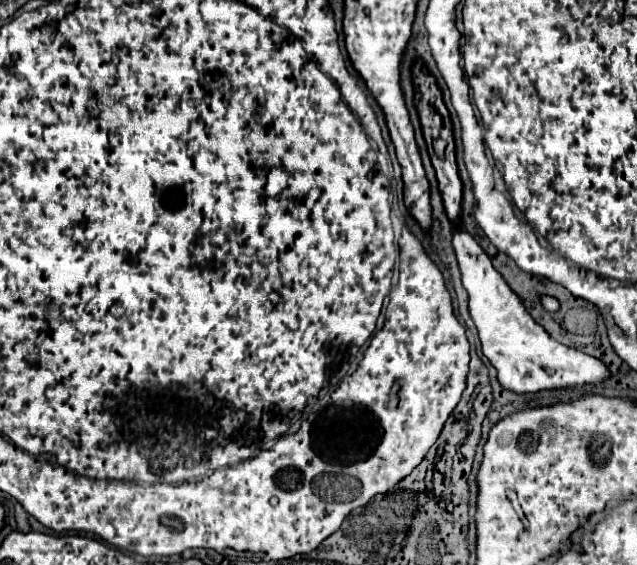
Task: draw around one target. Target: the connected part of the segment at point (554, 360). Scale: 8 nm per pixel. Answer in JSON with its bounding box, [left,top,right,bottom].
[452,226,610,392]

